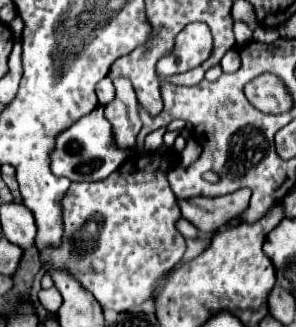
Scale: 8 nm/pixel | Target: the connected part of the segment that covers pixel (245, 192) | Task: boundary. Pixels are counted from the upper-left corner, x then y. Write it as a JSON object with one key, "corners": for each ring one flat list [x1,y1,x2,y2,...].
{"corners":[[239,189,225,197,191,197,181,199,181,215,199,229,199,237,190,248,186,248,180,265,197,257,209,244,213,234,227,221,235,219,243,209,247,209,251,199,249,189]]}

